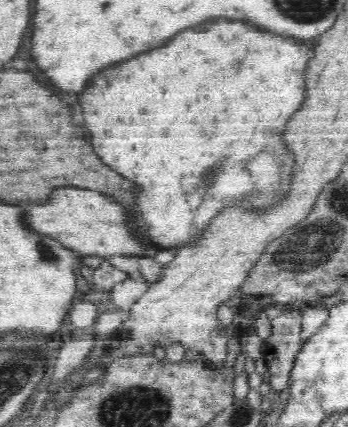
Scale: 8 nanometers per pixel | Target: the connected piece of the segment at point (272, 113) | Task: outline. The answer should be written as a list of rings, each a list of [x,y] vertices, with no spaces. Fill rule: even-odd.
[[[215,18],[215,20],[205,20],[201,24],[195,24],[191,28],[185,28],[181,32],[177,32],[173,38],[169,38],[163,46],[147,50],[147,52],[139,52],[127,60],[119,60],[115,64],[109,64],[105,68],[101,68],[97,74],[93,74],[81,96],[79,96],[79,104],[83,110],[83,120],[85,120],[85,128],[91,132],[91,140],[95,146],[95,152],[105,160],[105,164],[109,164],[113,170],[121,172],[125,178],[137,180],[139,184],[143,184],[145,192],[139,194],[139,200],[136,198],[136,214],[135,222],[137,228],[140,228],[141,235],[148,236],[151,241],[159,248],[175,248],[181,244],[185,244],[191,240],[201,229],[209,224],[211,216],[215,212],[219,212],[225,204],[229,203],[245,203],[247,194],[251,194],[247,188],[253,186],[253,176],[251,170],[247,168],[249,164],[257,164],[259,160],[253,160],[253,156],[261,154],[261,152],[275,152],[275,140],[279,138],[289,114],[293,110],[297,110],[297,106],[301,104],[301,88],[303,88],[303,76],[307,61],[310,59],[309,46],[305,44],[306,40],[295,35],[287,35],[285,33],[269,32],[267,28],[259,26],[259,24],[251,24],[249,20],[233,20],[233,18]]]

